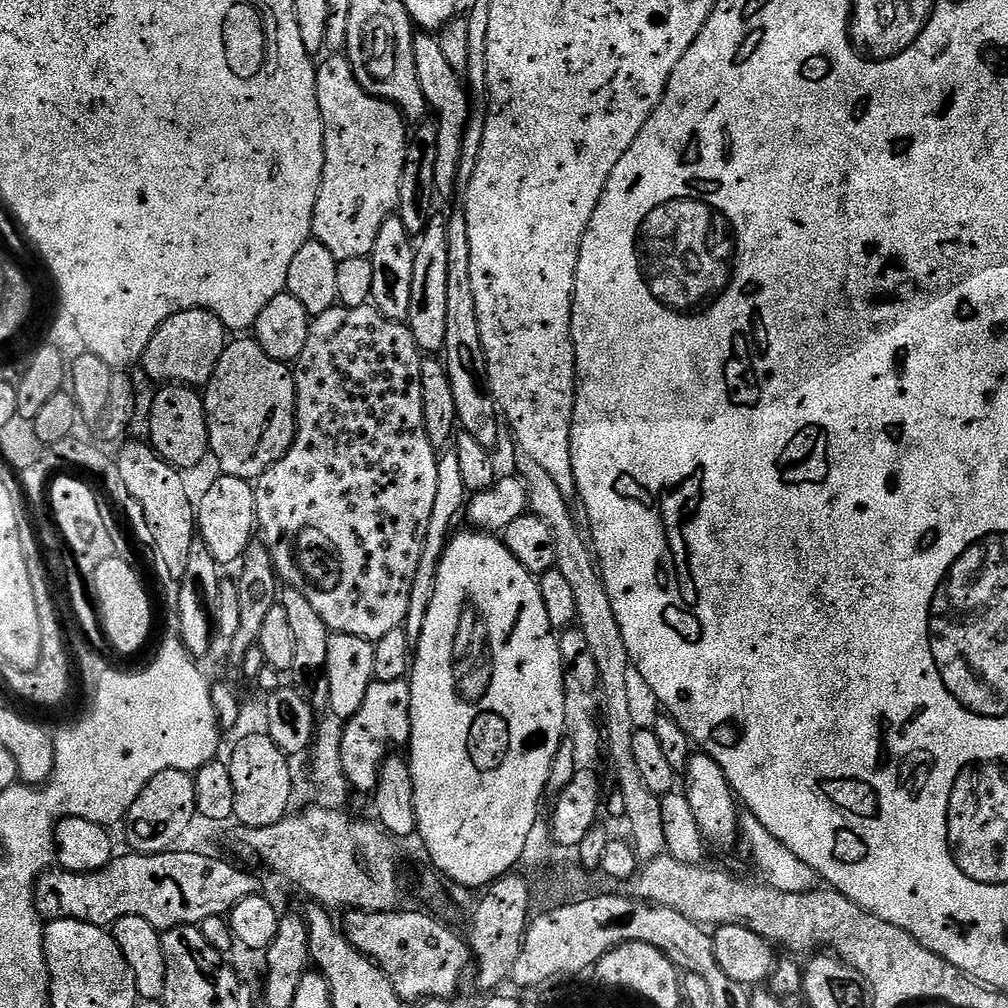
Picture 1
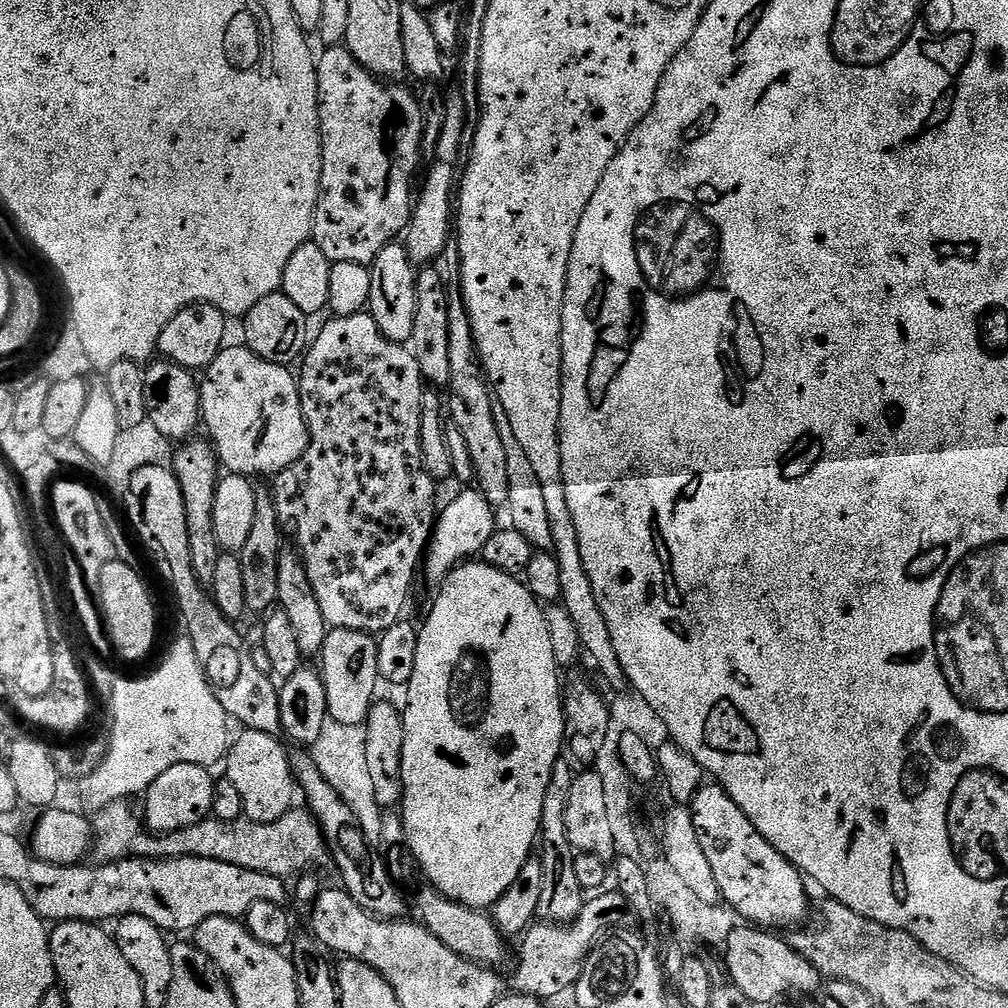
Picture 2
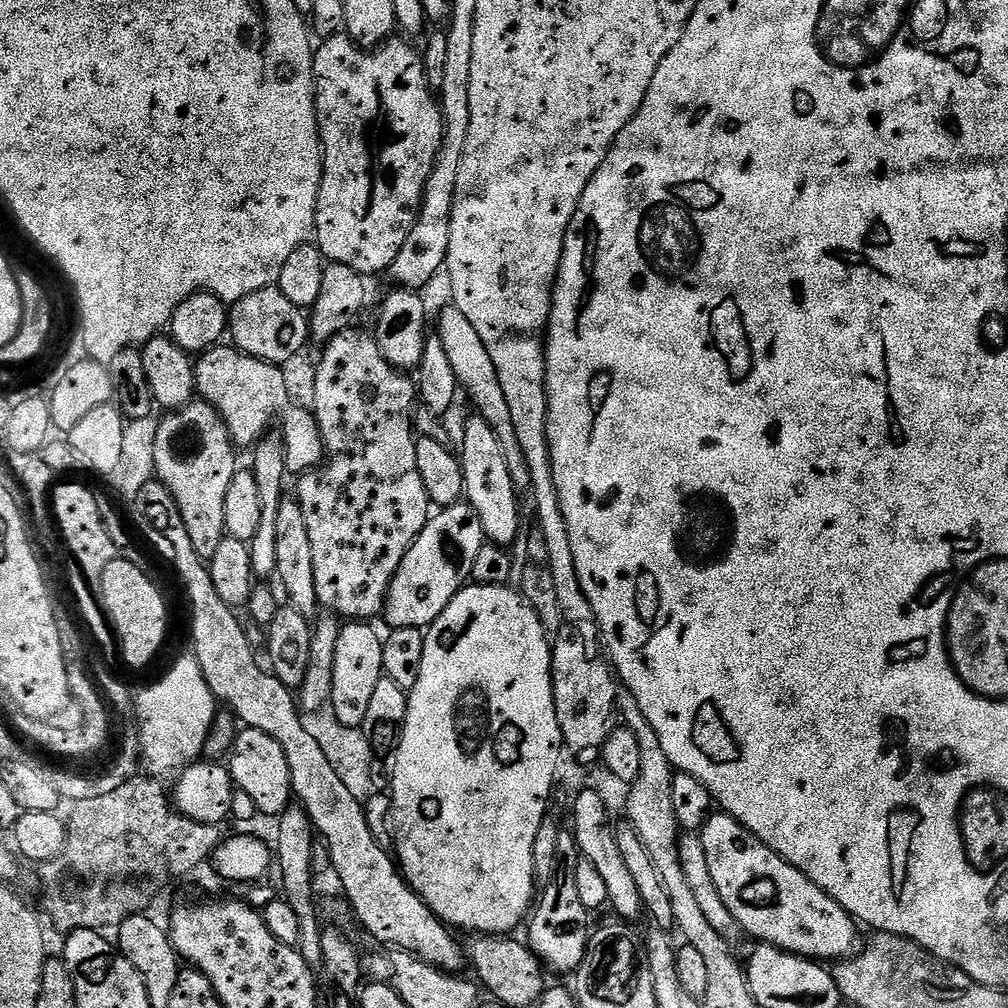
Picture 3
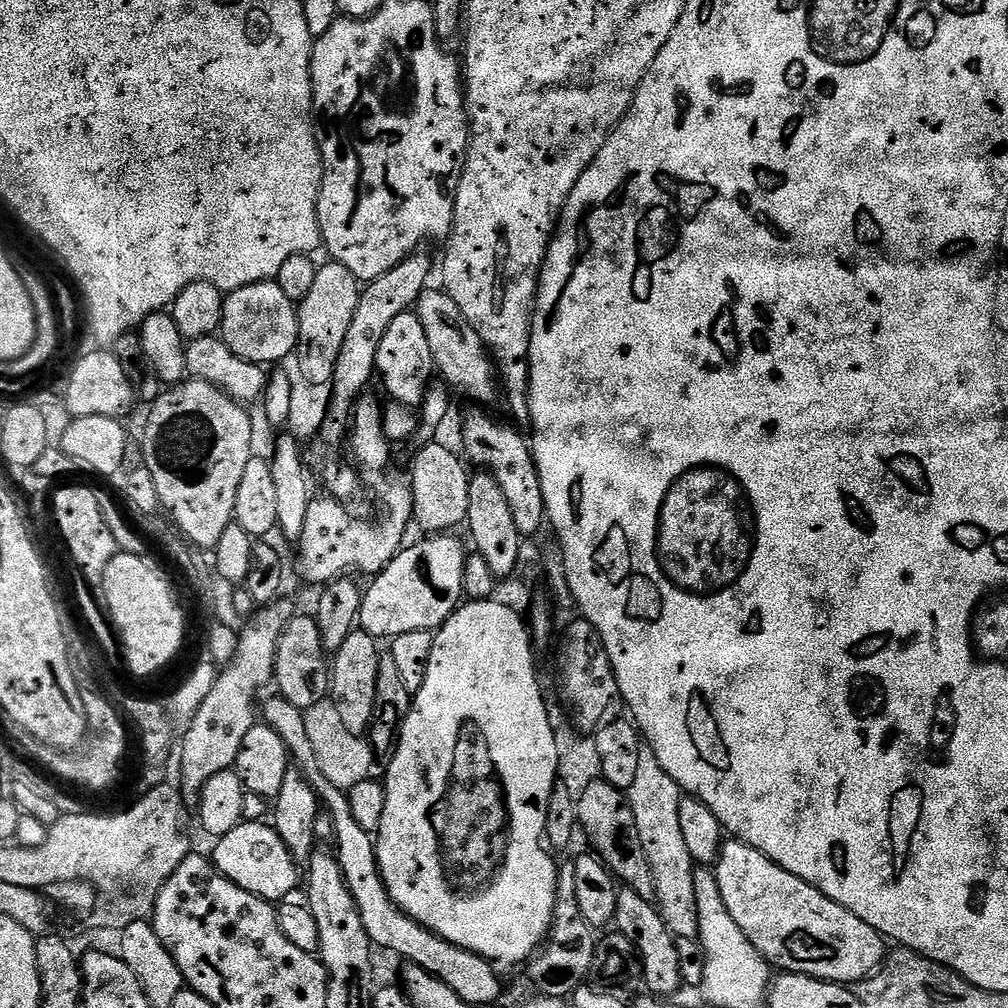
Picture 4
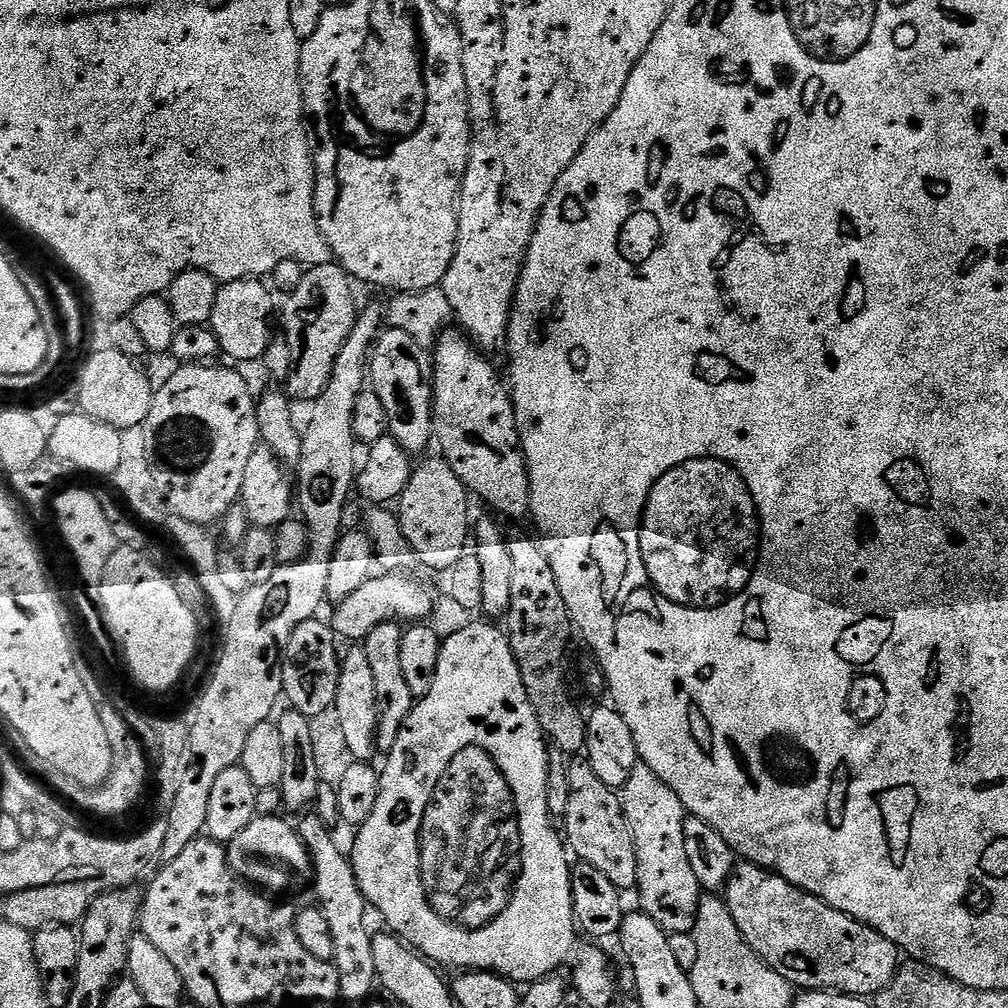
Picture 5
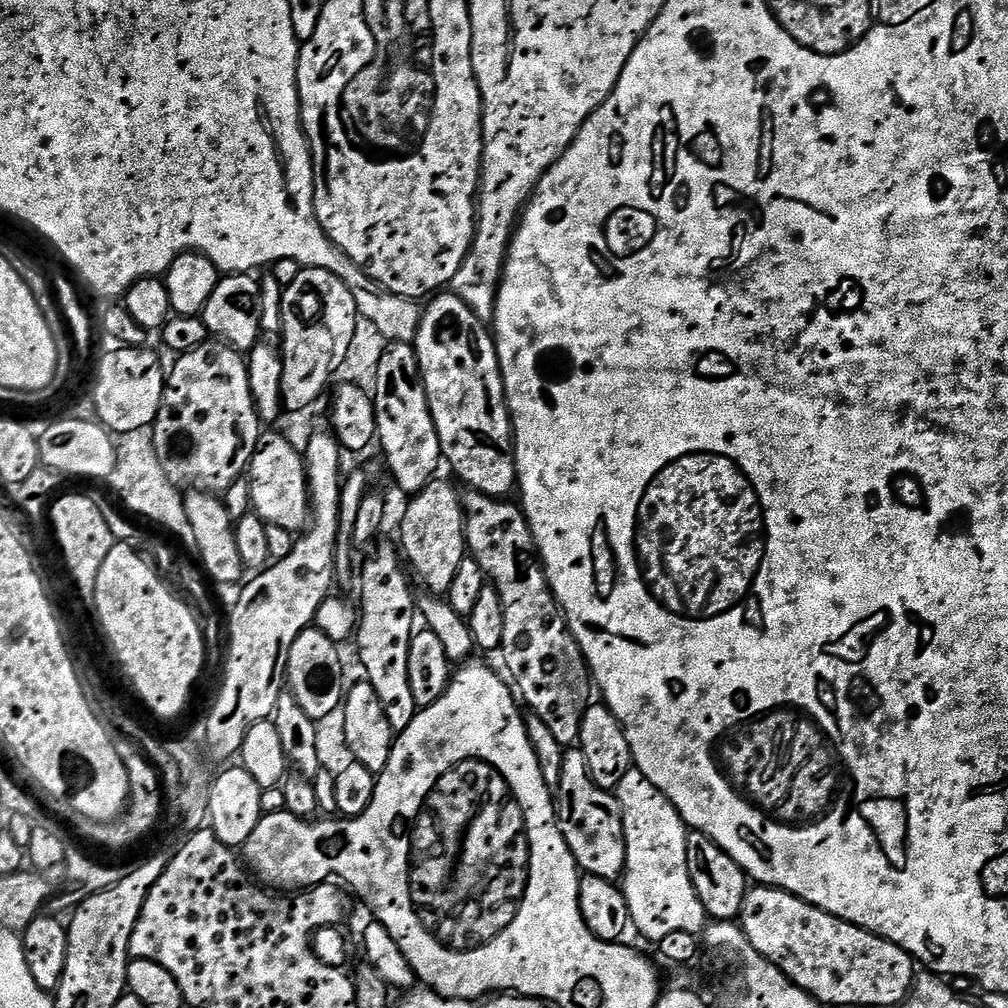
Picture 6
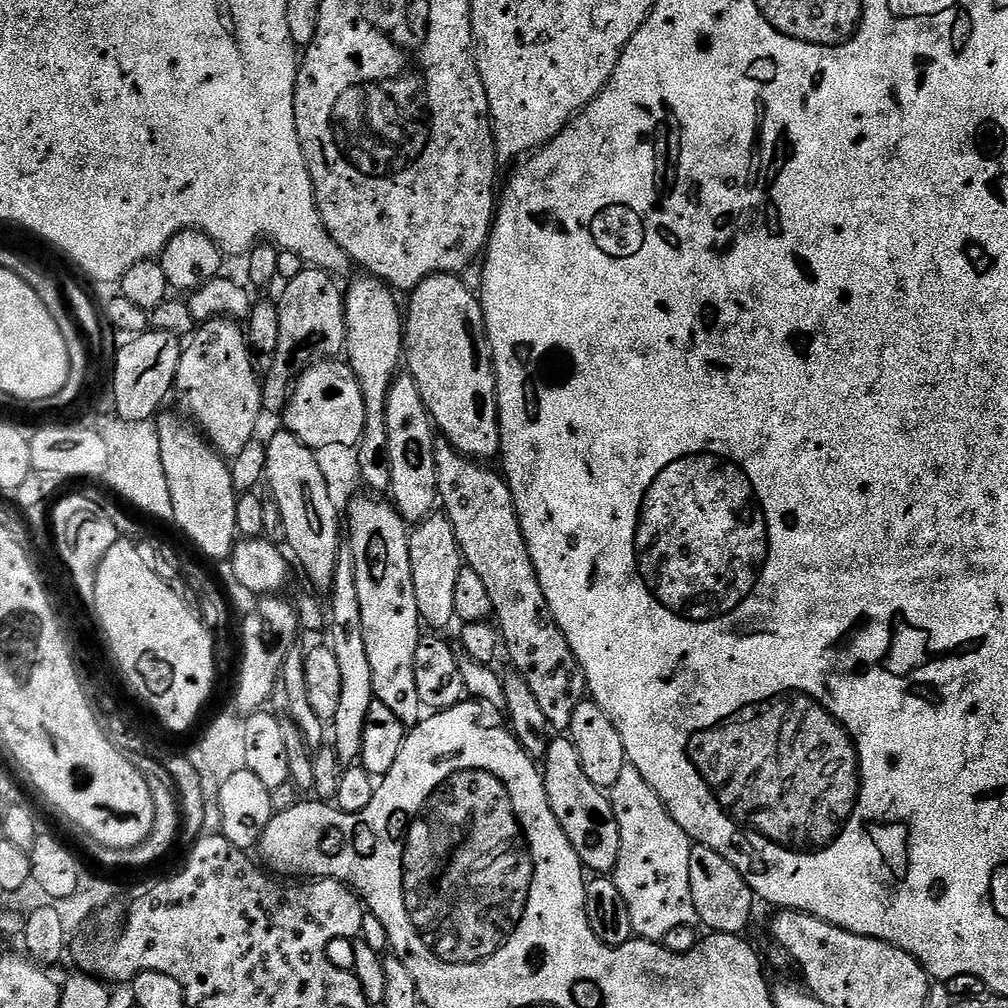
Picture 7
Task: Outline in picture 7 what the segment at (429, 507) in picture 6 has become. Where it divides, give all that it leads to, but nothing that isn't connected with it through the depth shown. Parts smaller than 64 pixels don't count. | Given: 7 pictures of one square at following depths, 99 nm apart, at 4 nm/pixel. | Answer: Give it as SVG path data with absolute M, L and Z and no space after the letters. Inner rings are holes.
M433 514L421 524L411 529L408 545L410 546L410 574L414 578L414 598L418 598L418 610L421 621L429 629L448 628L456 620L454 610L454 590L458 583L458 574L462 567L462 557L454 526L443 514Z

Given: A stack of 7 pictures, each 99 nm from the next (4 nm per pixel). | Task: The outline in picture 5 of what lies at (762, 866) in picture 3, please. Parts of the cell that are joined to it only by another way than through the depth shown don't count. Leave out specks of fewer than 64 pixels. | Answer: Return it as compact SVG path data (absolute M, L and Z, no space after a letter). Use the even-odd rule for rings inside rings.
M747 862L737 863L732 877L728 879L726 885L726 903L730 914L734 918L734 922L738 926L738 930L744 936L744 941L759 954L768 965L774 970L778 970L778 974L782 974L782 978L786 978L793 986L800 990L831 990L834 992L844 992L847 996L863 996L865 998L875 997L877 992L881 992L887 984L896 977L896 969L902 963L902 953L894 942L890 942L882 934L878 934L870 926L866 926L862 922L858 922L854 918L850 918L846 914L842 914L838 910L834 910L826 902L822 902L816 896L811 896L808 892L803 892L801 888L795 888L790 882L786 882L786 878L782 878L776 872L770 872L767 868L759 868L757 864L749 864Z

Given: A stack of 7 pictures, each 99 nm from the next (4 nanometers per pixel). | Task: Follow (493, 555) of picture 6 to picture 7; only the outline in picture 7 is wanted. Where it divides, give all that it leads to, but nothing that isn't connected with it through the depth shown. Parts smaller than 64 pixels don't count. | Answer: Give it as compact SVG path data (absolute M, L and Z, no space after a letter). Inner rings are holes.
M443 438L437 439L434 460L443 515L454 526L463 563L482 577L490 594L494 620L506 656L508 652L512 659L511 667L538 698L549 729L567 733L574 710L586 698L584 671L546 602L546 594L542 594L508 482L499 471L491 472L481 461L463 456Z

